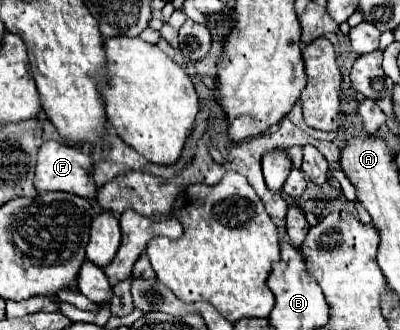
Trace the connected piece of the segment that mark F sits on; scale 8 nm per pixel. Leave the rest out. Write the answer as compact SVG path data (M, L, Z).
M49 140L41 146L39 156L37 156L35 188L39 192L61 190L61 192L69 192L69 194L75 194L75 196L81 196L81 198L93 198L95 192L97 192L97 186L95 186L95 182L91 182L91 170L93 170L91 156L83 154L75 146Z

